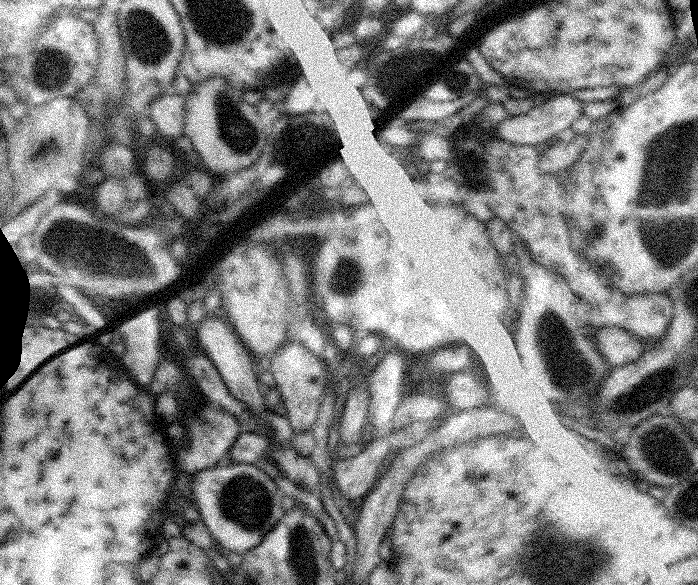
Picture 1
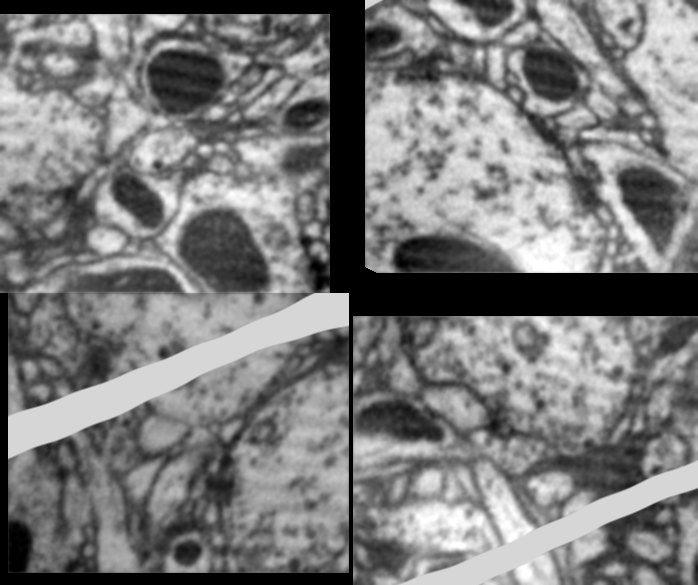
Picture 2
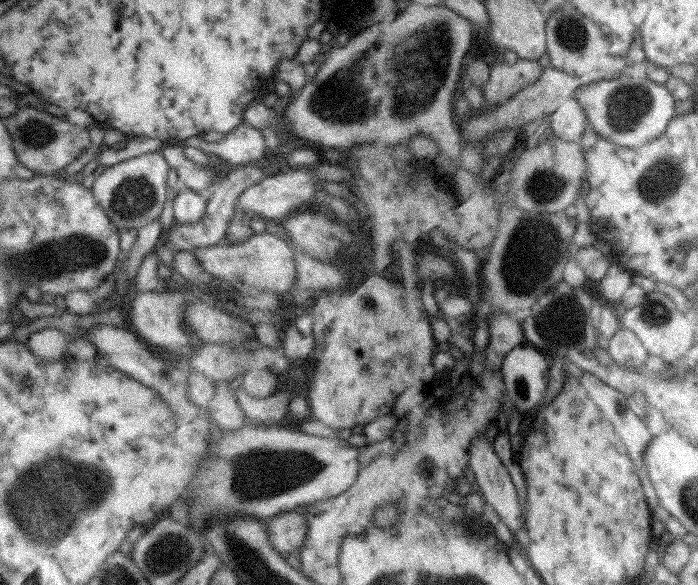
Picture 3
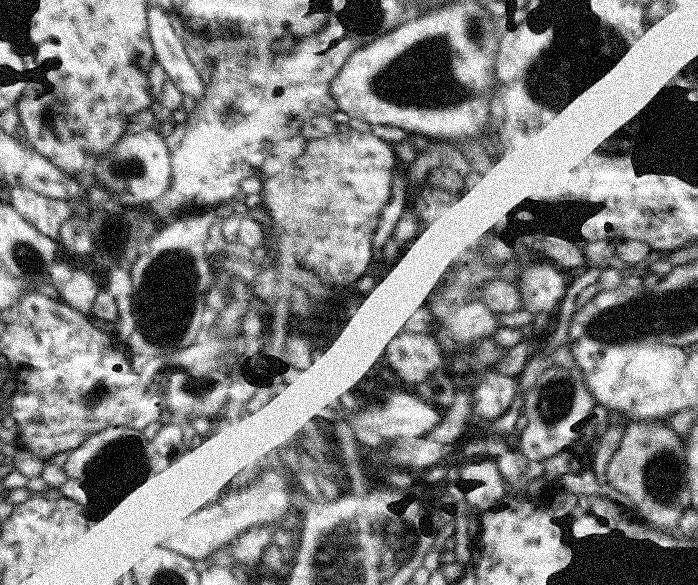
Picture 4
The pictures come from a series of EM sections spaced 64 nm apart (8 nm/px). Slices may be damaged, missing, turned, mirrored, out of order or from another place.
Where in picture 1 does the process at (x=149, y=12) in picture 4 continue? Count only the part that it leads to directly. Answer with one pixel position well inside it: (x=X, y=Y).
(x=546, y=120)

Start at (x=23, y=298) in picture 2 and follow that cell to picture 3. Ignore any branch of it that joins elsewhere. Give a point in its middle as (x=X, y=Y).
(x=286, y=530)

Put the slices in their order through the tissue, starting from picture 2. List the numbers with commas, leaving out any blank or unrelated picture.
2, 1, 3, 4

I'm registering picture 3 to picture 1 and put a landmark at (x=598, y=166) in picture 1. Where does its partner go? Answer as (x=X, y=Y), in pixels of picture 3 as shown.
(x=453, y=534)

